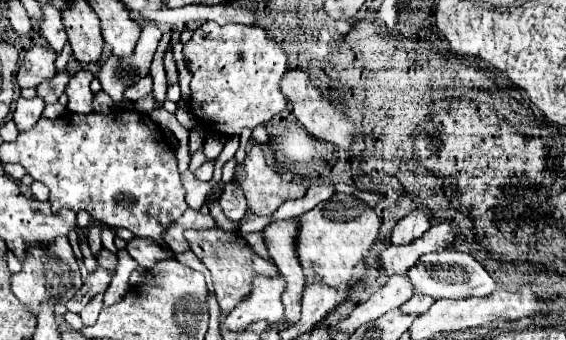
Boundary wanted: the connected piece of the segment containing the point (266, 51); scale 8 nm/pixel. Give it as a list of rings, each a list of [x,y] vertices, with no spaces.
[[[201,24],[191,40],[183,48],[183,56],[187,58],[187,68],[191,72],[191,98],[189,106],[197,118],[197,124],[211,130],[211,134],[237,136],[243,128],[255,128],[259,124],[267,124],[275,114],[285,108],[285,96],[279,88],[279,60],[285,60],[285,52],[267,38],[267,34],[257,26],[245,24]]]

